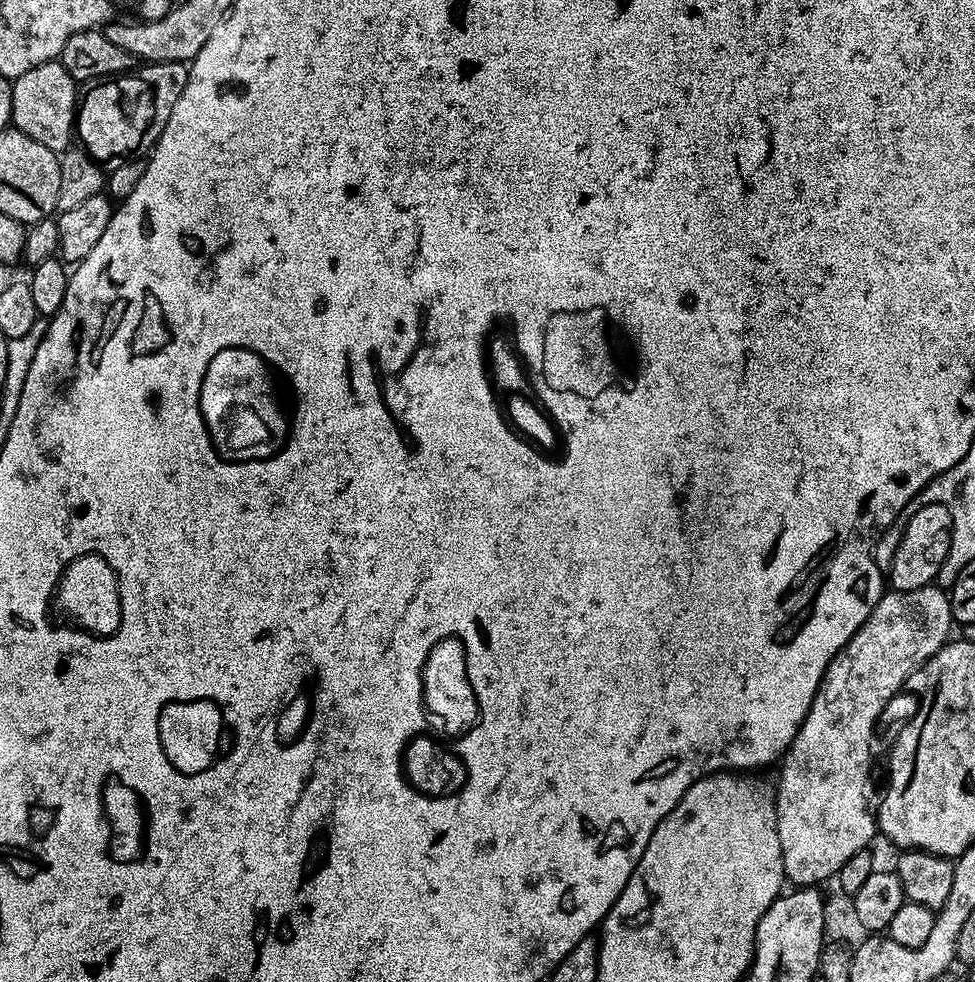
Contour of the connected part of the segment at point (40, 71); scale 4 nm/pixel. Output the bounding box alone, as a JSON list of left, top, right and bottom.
[12,59,78,152]

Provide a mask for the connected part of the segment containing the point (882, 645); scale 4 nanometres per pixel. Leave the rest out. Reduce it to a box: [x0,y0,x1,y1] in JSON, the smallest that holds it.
[774,586,954,886]

